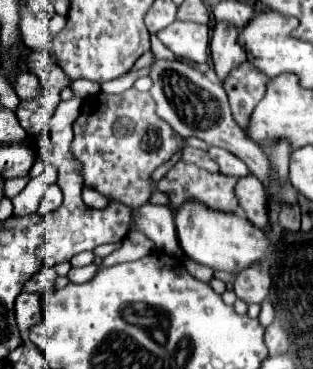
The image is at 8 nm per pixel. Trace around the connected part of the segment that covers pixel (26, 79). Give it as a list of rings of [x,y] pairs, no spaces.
[[[19,72],[17,76],[17,96],[19,100],[33,100],[33,98],[39,98],[41,96],[41,90],[39,90],[39,78],[35,78],[35,74],[31,72]]]

